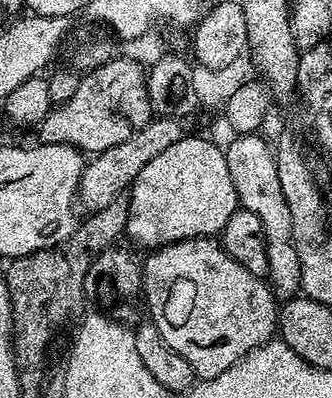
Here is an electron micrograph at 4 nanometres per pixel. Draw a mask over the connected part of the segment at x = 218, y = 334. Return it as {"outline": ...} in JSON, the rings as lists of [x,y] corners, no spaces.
{"outline":[[[194,237],[190,241],[177,241],[153,250],[147,257],[150,258],[143,260],[141,266],[144,297],[146,293],[150,300],[149,316],[160,331],[164,343],[188,359],[195,378],[209,379],[228,371],[228,367],[275,336],[280,305],[269,284],[263,278],[252,275],[252,271],[240,267],[240,263],[229,257],[217,240]]]}

